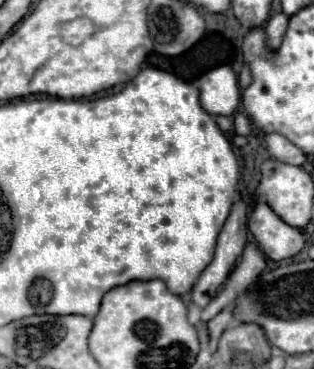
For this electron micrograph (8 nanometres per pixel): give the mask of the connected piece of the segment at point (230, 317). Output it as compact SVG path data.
M222 309L214 319L208 321L208 331L210 331L210 335L220 337L222 331L224 331L226 327L232 325L232 321L234 321L234 313L232 313L232 309Z

